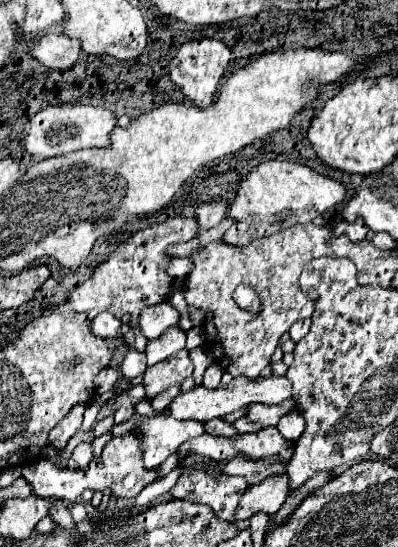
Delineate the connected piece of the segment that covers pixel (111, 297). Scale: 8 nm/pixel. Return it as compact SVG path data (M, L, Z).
M167 218L161 224L149 226L145 230L139 230L133 234L127 242L119 244L109 258L95 268L89 280L79 284L71 298L71 308L75 312L87 312L89 320L93 320L101 310L111 312L113 316L121 318L123 314L131 314L131 322L137 326L137 318L141 308L153 306L159 302L169 300L171 294L171 278L167 276L167 264L171 262L163 250L173 242L187 242L197 234L195 218Z

